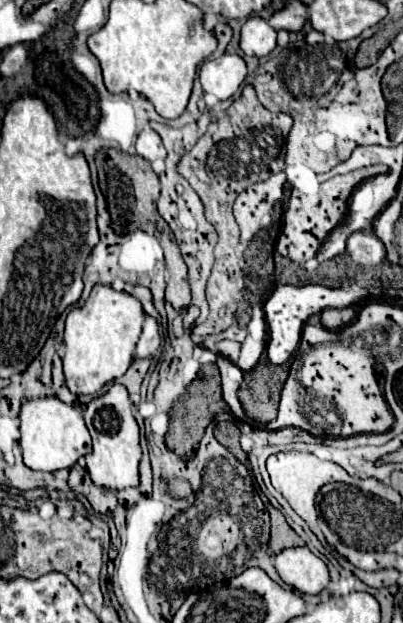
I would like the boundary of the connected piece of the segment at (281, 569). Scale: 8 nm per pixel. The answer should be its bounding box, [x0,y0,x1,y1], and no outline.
[275,545,329,595]

